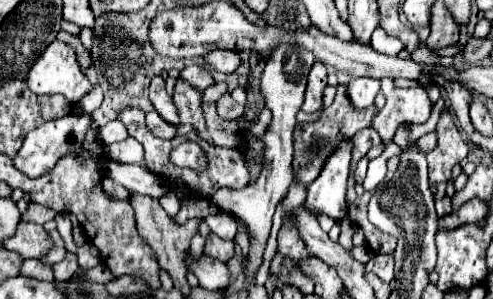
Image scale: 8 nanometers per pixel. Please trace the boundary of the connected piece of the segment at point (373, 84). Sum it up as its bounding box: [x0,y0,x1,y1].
[346,78,380,110]

